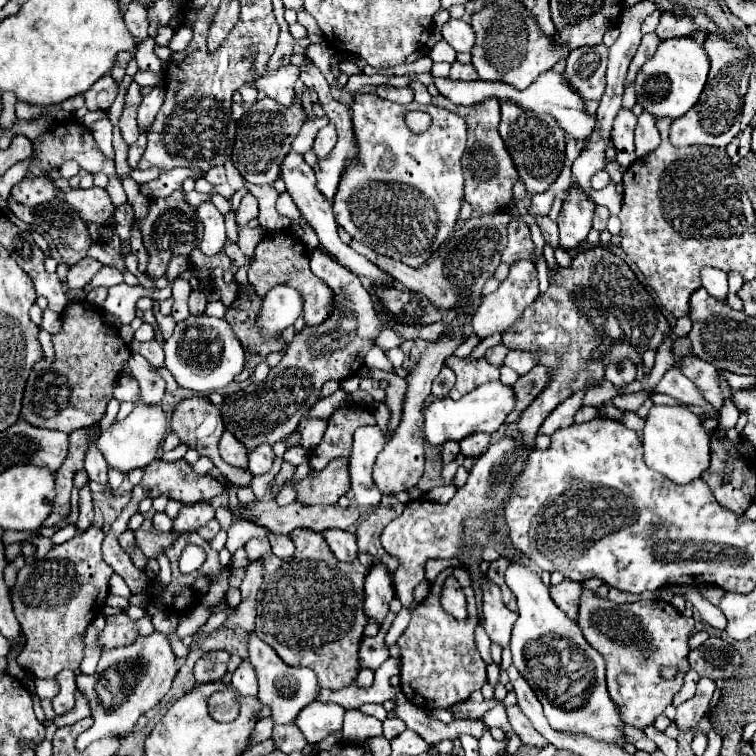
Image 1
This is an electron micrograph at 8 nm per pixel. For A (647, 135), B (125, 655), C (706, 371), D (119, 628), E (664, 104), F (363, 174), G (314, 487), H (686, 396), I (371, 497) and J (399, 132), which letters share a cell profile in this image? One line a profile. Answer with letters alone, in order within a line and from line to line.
A
B
C
D
E
F J
G
H
I

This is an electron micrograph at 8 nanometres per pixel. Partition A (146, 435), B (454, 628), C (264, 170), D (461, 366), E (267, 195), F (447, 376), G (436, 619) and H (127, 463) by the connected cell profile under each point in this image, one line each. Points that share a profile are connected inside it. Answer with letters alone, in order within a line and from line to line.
A H
B G
C
D
E
F

